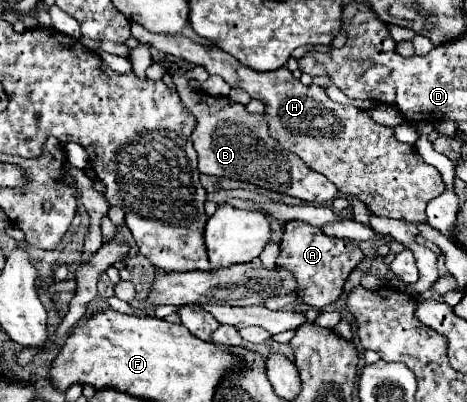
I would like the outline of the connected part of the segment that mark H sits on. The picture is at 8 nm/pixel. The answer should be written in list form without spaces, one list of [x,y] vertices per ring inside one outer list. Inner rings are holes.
[[[135,22],[131,24],[131,34],[141,44],[149,44],[163,54],[201,64],[209,74],[219,74],[227,80],[231,88],[243,88],[251,98],[261,100],[265,104],[271,136],[285,150],[297,154],[311,170],[321,172],[331,180],[343,196],[363,202],[375,216],[403,222],[427,222],[427,202],[445,192],[437,168],[429,166],[415,146],[399,142],[391,126],[377,124],[365,110],[333,102],[321,86],[303,86],[287,68],[257,72],[215,46],[201,46],[181,34],[155,34]]]

